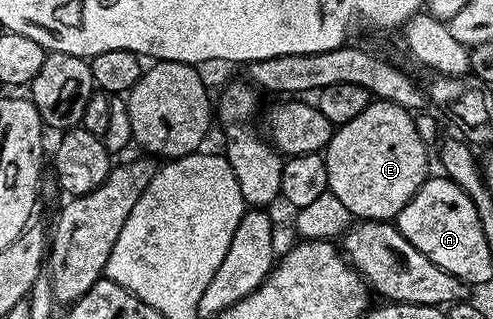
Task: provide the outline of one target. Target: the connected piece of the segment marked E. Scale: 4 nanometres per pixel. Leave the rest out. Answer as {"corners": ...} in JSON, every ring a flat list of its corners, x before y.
{"corners":[[374,100,362,113,355,115,355,119,340,126,329,140,329,146,323,150,327,163,329,192,343,202,343,207,351,210,354,218,370,221,389,221,396,218,401,208,417,194,417,188,427,180,427,146,423,139,419,139,419,131,413,119,414,114,408,109,393,105,389,101]]}

